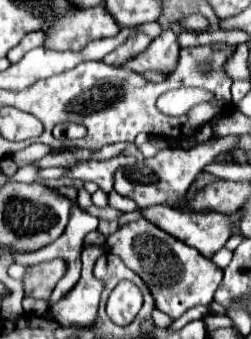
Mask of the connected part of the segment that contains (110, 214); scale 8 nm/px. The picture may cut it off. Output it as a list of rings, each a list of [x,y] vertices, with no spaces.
[[[92,206],[92,208],[90,208],[90,214],[94,214],[96,218],[104,218],[104,220],[108,220],[108,222],[120,218],[120,212],[114,210],[114,208],[110,208],[110,206],[106,206],[106,208],[96,208],[96,206]]]

